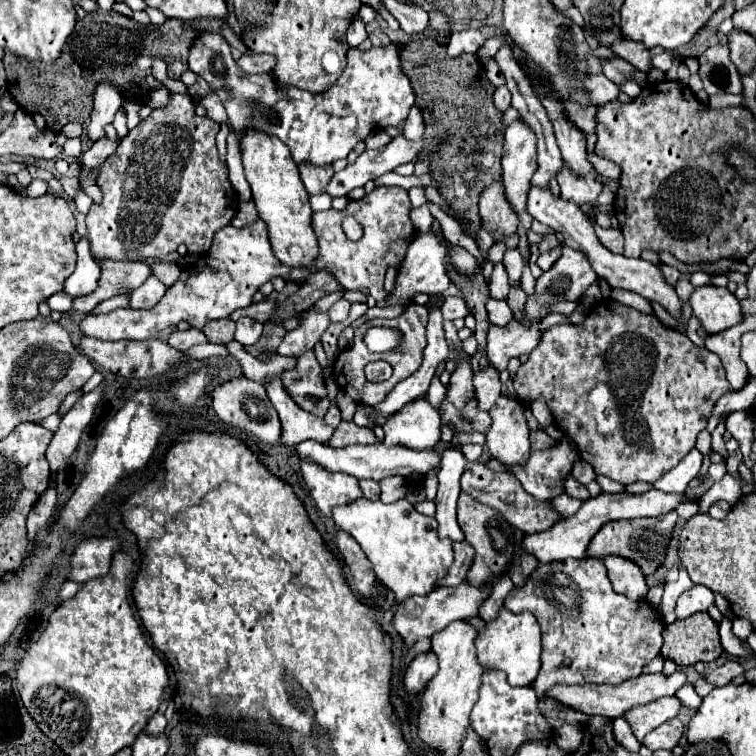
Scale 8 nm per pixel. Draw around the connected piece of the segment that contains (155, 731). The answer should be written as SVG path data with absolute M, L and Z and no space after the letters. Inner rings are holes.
M154 714L154 716L150 718L150 722L148 722L148 726L144 728L144 732L150 734L150 736L158 736L158 734L164 732L164 728L166 728L166 718L164 718L164 714Z

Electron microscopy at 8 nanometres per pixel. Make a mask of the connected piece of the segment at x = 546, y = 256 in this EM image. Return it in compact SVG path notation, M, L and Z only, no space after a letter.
M562 245L550 250L549 252L543 253L539 256L537 260L537 265L543 270L549 270L551 266L558 260L561 256Z

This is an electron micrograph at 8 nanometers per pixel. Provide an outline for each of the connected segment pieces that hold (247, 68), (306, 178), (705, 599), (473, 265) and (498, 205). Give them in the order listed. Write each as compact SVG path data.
M252 52L252 54L238 58L238 64L248 74L262 74L262 72L270 72L274 68L274 56Z
M300 164L300 176L310 196L322 194L334 176L332 166L314 166L314 164Z
M694 586L678 598L676 616L678 618L688 618L696 612L706 612L710 608L710 604L714 604L712 590L706 588L706 586Z
M456 246L452 250L452 264L458 268L458 272L462 272L466 276L472 276L472 274L478 272L476 258L470 252L466 252L464 248L460 248L460 246Z
M500 182L490 184L480 194L480 216L482 216L482 226L492 234L496 242L510 238L518 232L520 220L506 202Z

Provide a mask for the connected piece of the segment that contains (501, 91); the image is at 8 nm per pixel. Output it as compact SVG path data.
M500 86L500 88L496 88L496 92L494 92L494 106L498 108L498 110L502 110L502 112L506 112L508 108L510 108L510 90L506 88L506 86Z

